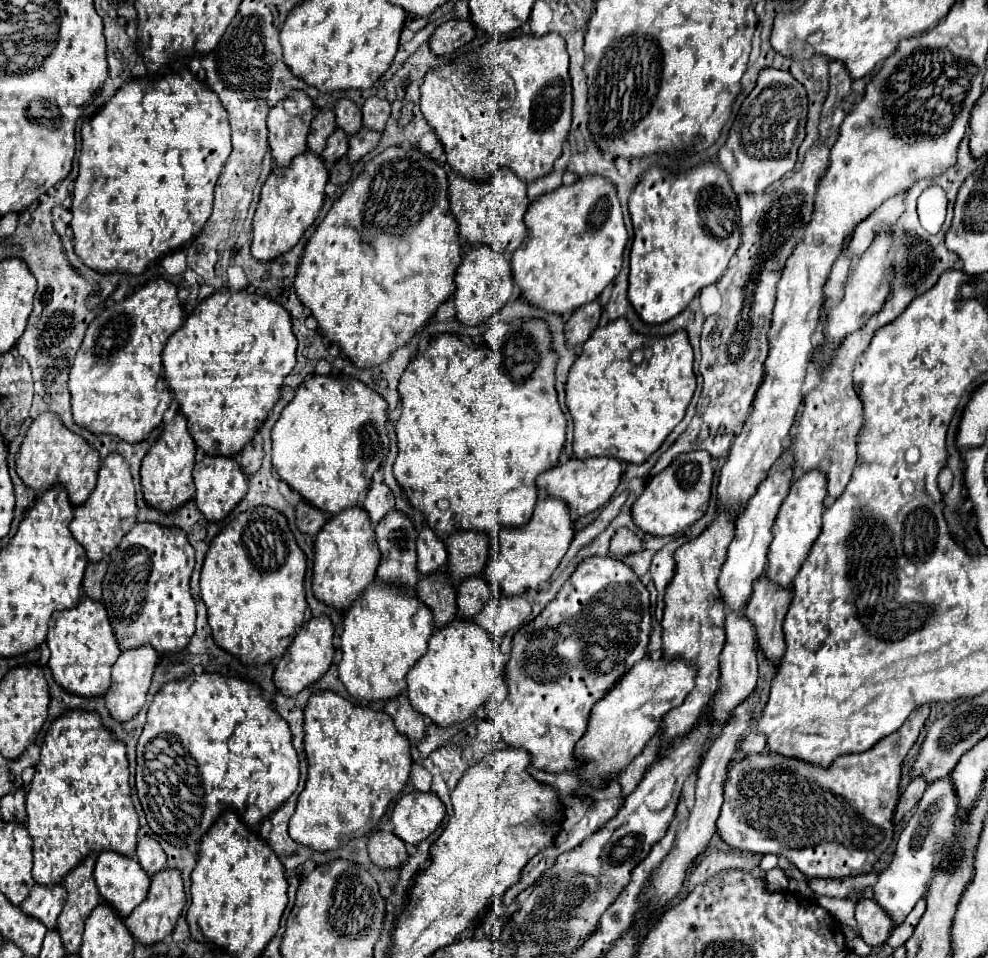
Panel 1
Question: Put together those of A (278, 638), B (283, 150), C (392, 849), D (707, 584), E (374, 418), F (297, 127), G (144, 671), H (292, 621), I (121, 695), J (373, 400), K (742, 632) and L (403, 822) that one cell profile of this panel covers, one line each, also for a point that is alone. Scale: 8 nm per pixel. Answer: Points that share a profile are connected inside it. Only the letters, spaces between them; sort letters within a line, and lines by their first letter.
A H
B F
C
D
E J
G I
K
L

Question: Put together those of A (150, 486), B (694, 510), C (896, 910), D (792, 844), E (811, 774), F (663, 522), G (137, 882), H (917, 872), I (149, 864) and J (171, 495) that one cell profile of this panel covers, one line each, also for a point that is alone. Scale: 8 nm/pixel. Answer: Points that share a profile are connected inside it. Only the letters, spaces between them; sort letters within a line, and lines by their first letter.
A J
B F
C H
D E
G
I

